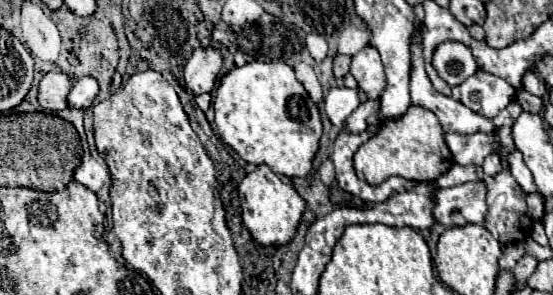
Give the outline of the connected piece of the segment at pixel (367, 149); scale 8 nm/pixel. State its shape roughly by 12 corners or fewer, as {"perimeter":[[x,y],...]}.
{"perimeter":[[411,105],[359,147],[357,177],[435,181],[453,163],[431,111]]}

